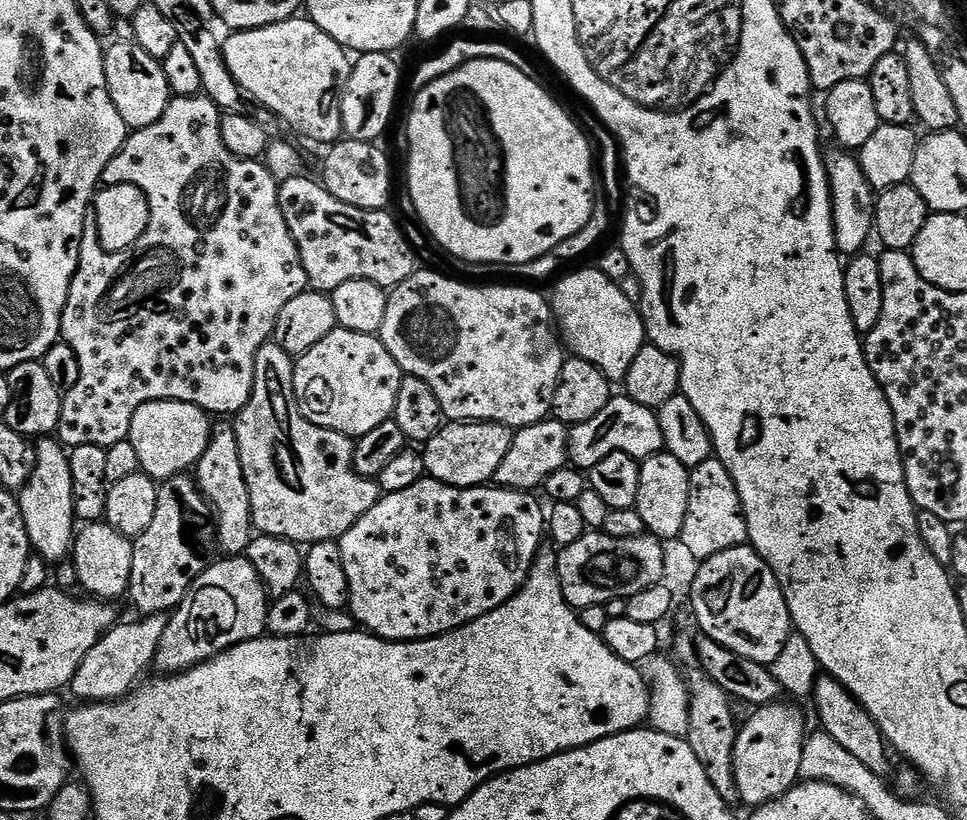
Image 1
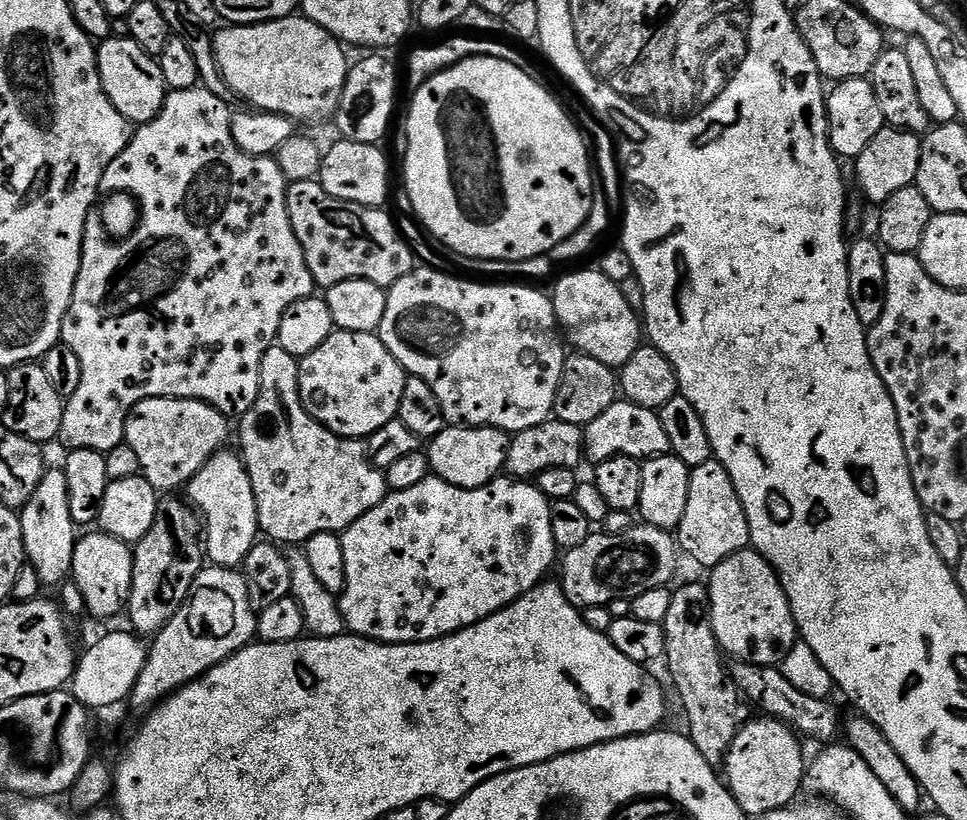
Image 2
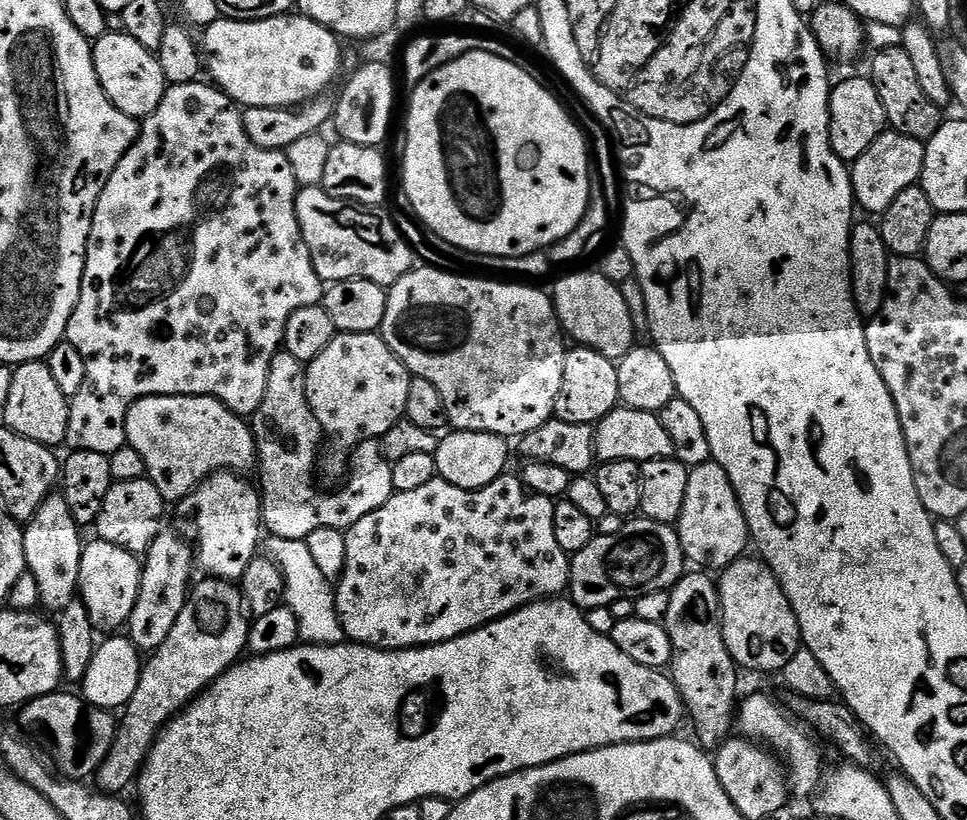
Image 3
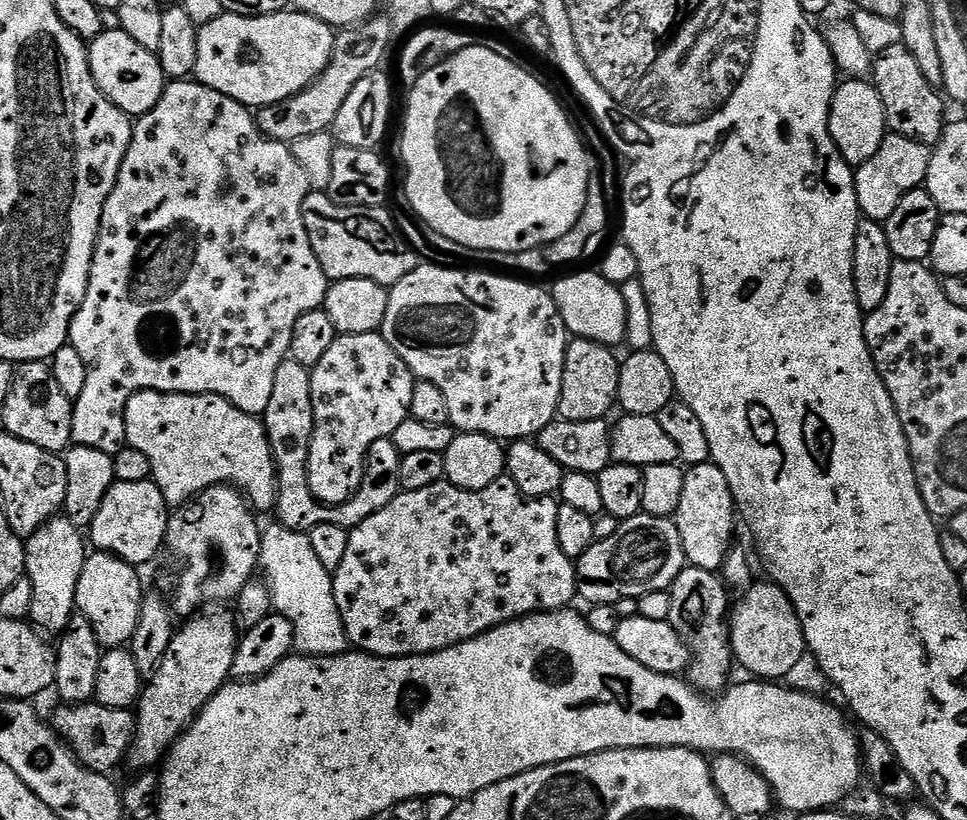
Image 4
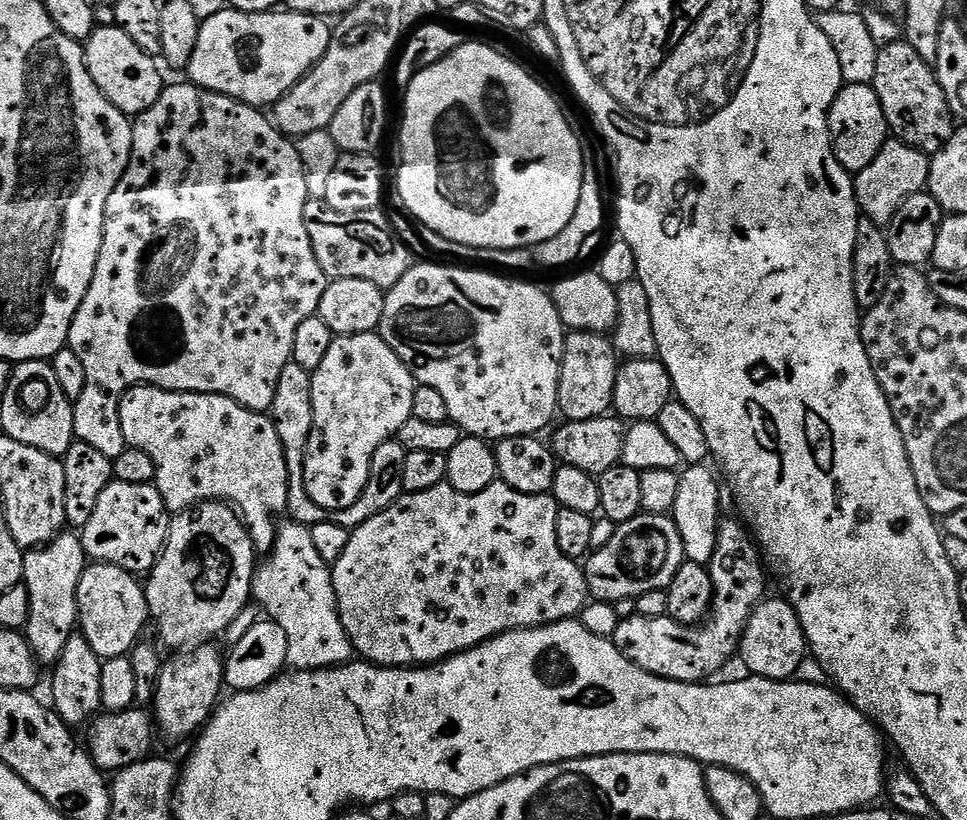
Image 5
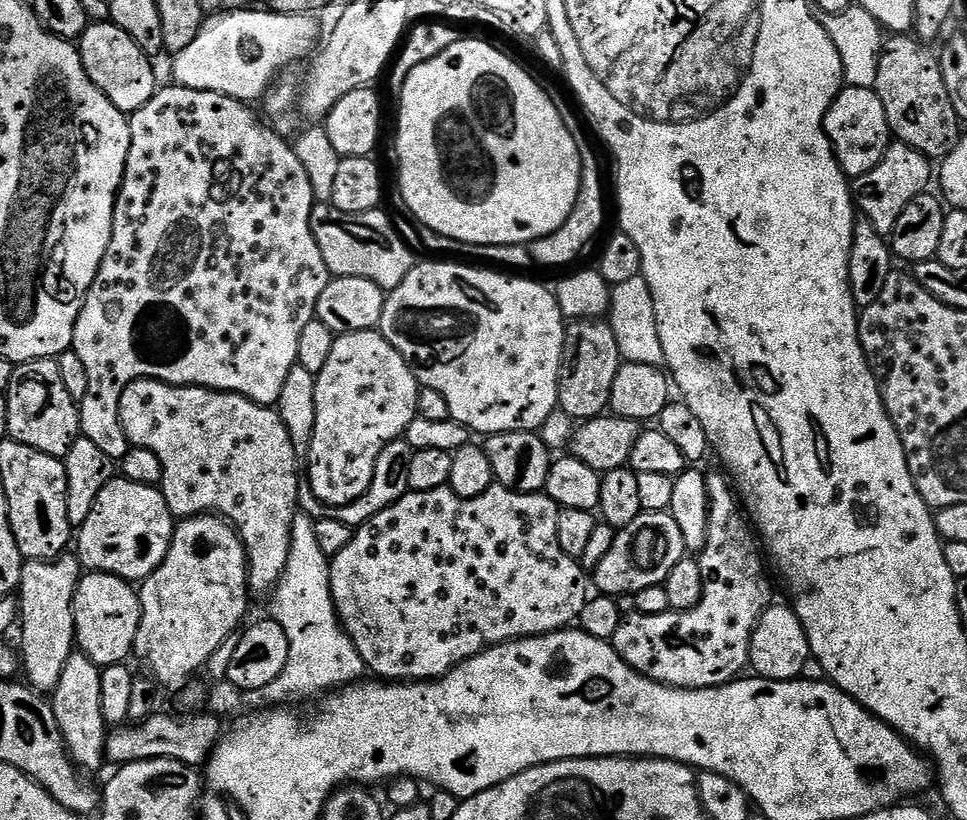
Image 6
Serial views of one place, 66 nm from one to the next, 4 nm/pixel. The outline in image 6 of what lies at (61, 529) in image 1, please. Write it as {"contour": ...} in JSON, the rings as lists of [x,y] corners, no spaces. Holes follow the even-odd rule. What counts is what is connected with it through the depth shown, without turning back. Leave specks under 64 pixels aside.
{"contour":[[[65,554],[60,556],[57,560],[29,560],[24,565],[22,574],[20,575],[20,587],[18,589],[18,599],[20,601],[20,619],[18,621],[18,633],[20,632],[20,648],[18,644],[18,652],[22,657],[22,672],[25,672],[27,683],[31,685],[35,691],[41,694],[51,694],[58,686],[59,678],[62,675],[62,670],[65,669],[66,660],[73,654],[74,649],[77,647],[76,642],[76,623],[74,622],[74,610],[72,603],[74,602],[74,594],[76,588],[80,584],[82,575],[82,565],[75,555]]]}

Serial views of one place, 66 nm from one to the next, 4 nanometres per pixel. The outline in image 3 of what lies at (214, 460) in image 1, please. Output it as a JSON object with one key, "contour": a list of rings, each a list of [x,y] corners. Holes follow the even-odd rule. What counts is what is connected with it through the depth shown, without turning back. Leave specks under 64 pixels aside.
{"contour":[[[212,472],[188,497],[175,505],[182,523],[188,527],[186,536],[194,542],[194,560],[205,568],[209,577],[229,582],[240,582],[248,564],[258,555],[262,544],[262,517],[260,515],[260,493],[255,487],[247,484],[245,477],[238,472]]]}

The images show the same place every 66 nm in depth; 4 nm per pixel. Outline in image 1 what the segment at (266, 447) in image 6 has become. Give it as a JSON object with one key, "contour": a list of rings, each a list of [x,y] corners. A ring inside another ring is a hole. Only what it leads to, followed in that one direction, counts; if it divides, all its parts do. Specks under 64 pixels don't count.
{"contour":[[[159,400],[138,406],[128,427],[128,441],[138,453],[140,471],[152,480],[163,482],[195,469],[212,436],[213,427],[209,413],[198,406],[177,400]]]}

